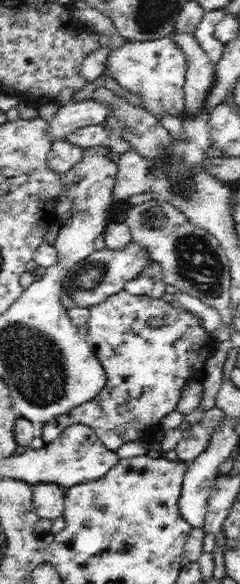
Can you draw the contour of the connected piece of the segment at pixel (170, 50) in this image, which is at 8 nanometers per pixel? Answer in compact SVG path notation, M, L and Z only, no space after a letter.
M173 35L158 40L125 39L123 46L108 53L105 72L116 80L120 89L140 101L145 111L160 122L164 117L180 118L185 109L185 82L188 72L186 53Z

